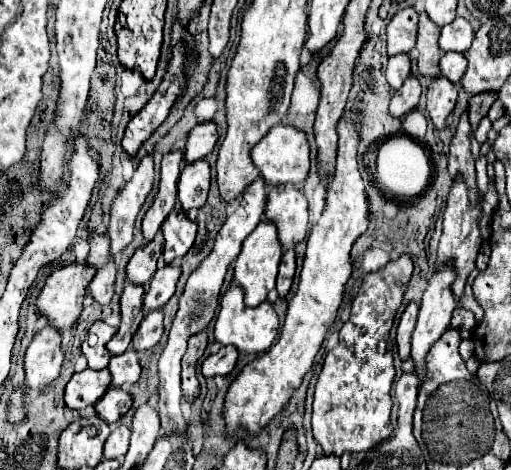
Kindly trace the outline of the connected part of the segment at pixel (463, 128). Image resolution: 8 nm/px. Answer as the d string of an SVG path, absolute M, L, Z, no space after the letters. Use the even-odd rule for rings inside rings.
M467 110L459 118L457 132L449 146L449 172L455 178L455 174L463 174L463 180L467 186L477 190L475 184L475 160L471 154L471 126L467 120Z

